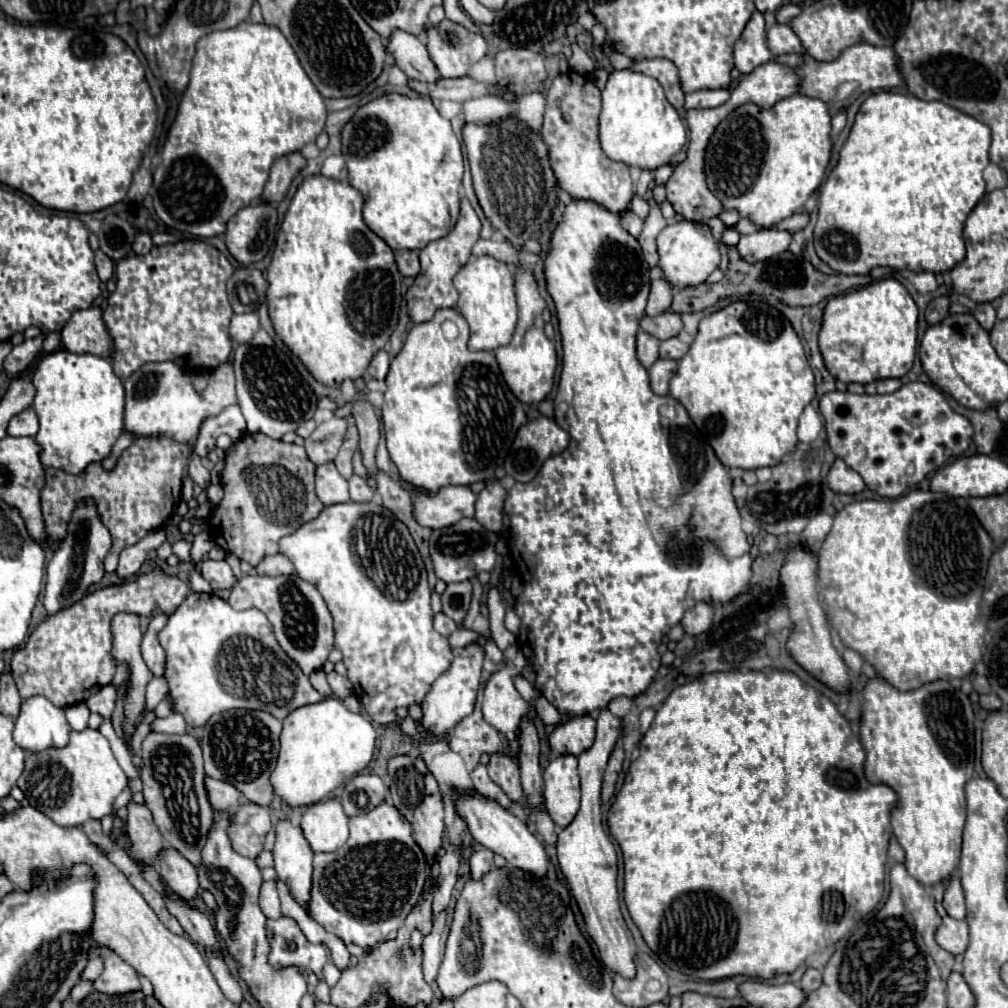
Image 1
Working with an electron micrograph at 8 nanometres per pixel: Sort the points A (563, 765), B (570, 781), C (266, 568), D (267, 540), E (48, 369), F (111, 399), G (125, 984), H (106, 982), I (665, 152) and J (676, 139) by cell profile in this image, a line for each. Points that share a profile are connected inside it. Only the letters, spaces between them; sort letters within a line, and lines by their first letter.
A B
C
D
E F
G H
I J

